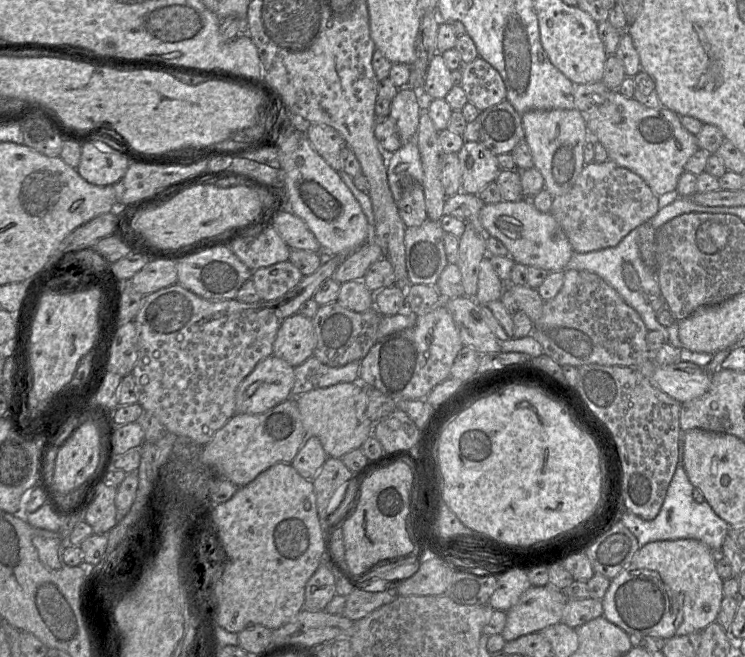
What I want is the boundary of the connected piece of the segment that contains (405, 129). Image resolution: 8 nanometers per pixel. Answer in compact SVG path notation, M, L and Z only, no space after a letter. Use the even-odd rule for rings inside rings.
M399 87L391 102L389 116L395 120L402 144L414 141L420 120L420 106L416 92L407 87Z

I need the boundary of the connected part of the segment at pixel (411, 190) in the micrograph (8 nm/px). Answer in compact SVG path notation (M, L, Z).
M412 177L400 178L400 198L396 201L399 215L406 227L417 227L428 220L421 183Z

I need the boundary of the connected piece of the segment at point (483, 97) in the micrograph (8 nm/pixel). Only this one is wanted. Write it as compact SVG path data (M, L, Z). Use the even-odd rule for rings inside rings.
M481 57L459 68L467 100L480 112L506 100L506 87L499 72Z

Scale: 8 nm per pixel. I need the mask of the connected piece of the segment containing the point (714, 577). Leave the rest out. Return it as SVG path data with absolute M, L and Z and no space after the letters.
M696 539L660 540L642 546L630 564L611 580L602 598L603 616L628 634L649 634L669 639L701 632L716 621L723 596L724 580L716 569L717 555Z

